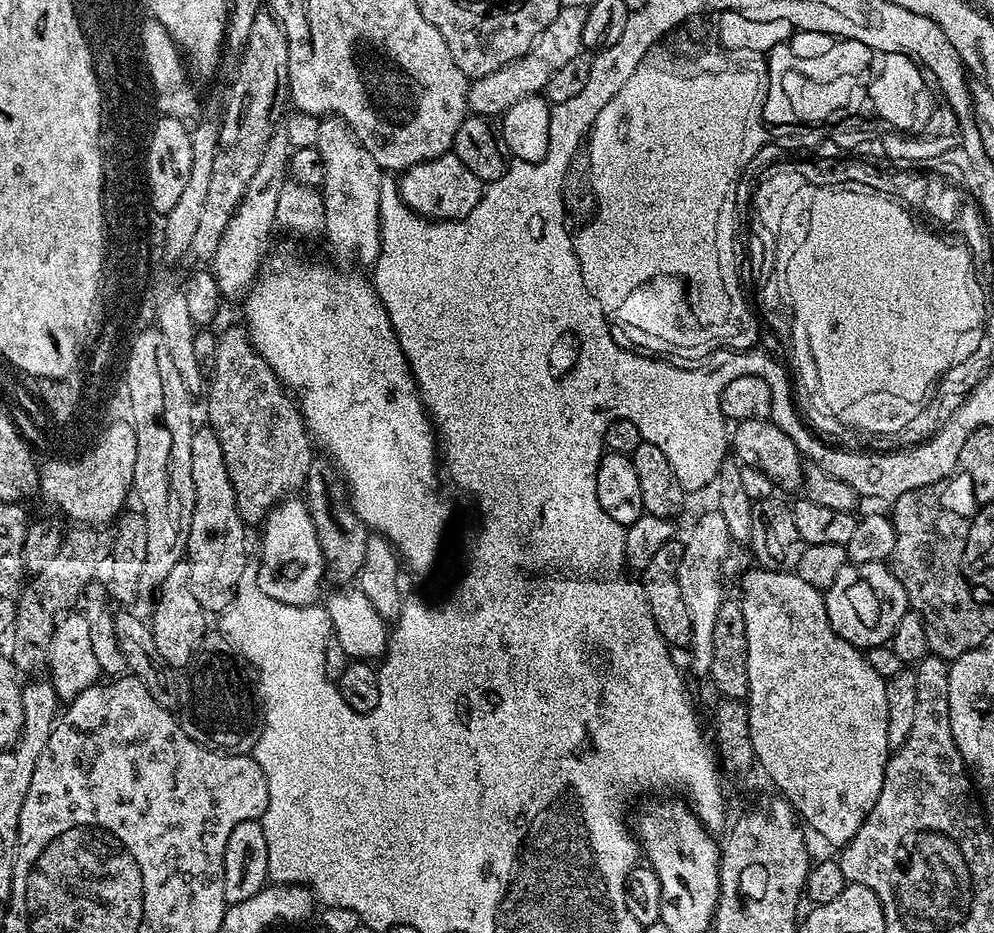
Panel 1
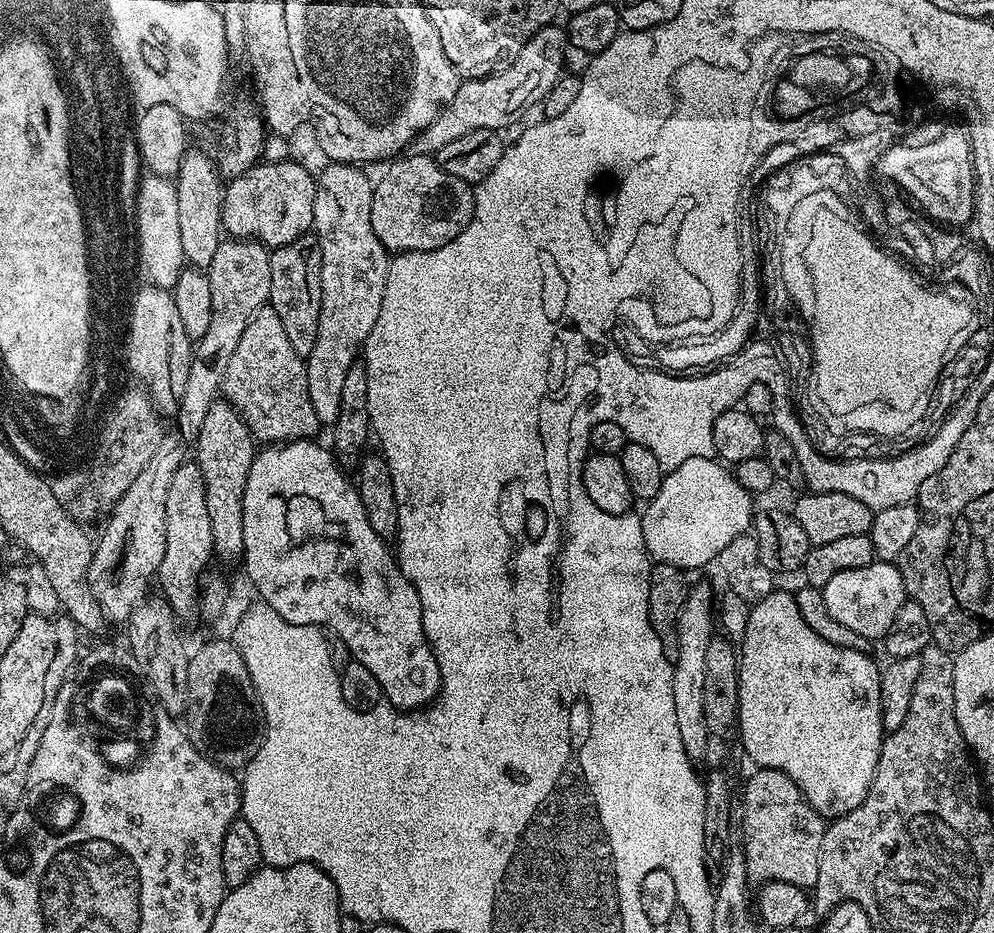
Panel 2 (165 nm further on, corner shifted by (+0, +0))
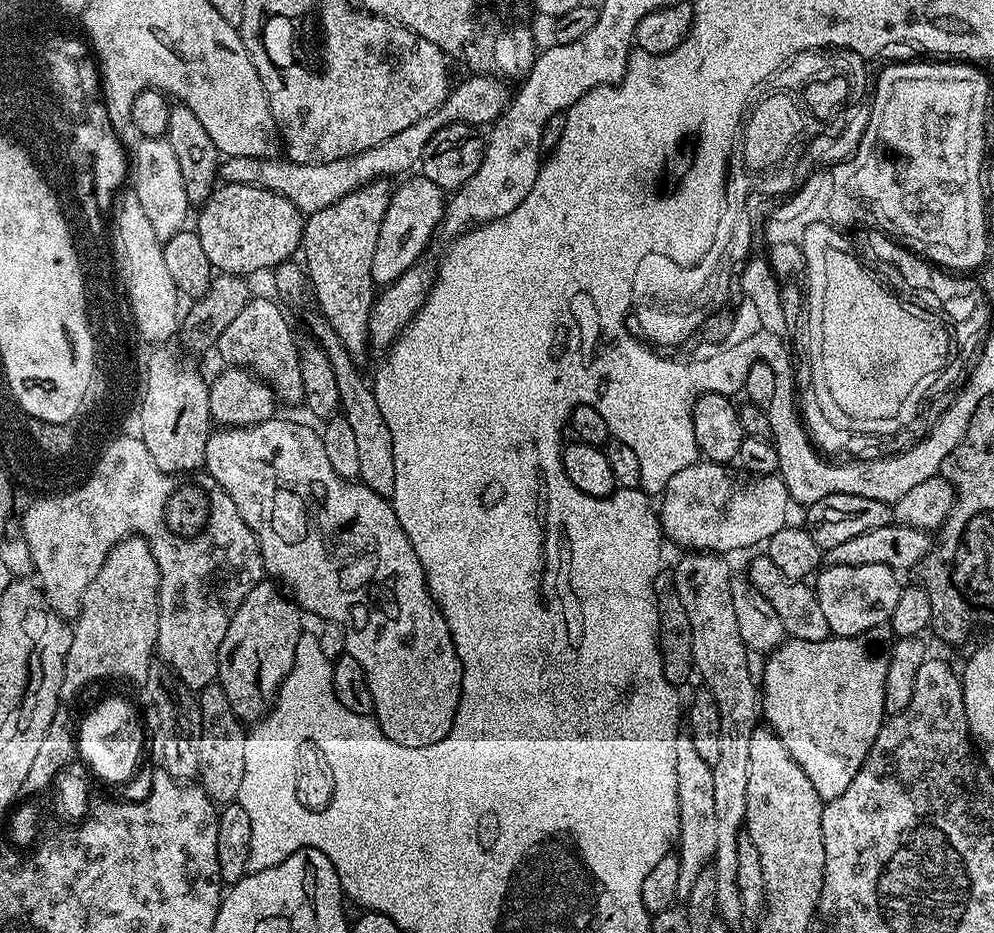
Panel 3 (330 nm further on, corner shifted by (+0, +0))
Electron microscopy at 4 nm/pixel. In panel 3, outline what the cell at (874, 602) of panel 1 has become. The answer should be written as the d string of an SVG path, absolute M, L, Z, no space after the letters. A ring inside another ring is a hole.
M890 566L821 567L814 576L818 606L822 606L826 622L830 622L832 636L857 636L879 624L888 624L898 603L902 587L897 569ZM816 580L816 581L815 581Z

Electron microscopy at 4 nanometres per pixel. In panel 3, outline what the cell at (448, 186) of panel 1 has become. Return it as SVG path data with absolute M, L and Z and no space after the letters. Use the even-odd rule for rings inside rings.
M419 174L408 179L403 181L405 184L401 188L393 191L386 216L382 218L382 230L378 230L372 267L372 283L376 286L393 284L407 268L417 267L419 260L416 259L427 250L432 235L441 231L444 222L445 189L434 186L434 182Z

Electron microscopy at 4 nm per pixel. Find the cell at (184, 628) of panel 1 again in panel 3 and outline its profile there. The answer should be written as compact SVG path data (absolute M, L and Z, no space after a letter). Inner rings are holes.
M160 346L148 360L148 377L142 380L141 420L138 435L158 470L187 474L204 468L206 442L214 431L208 397L209 381L203 380L175 347Z

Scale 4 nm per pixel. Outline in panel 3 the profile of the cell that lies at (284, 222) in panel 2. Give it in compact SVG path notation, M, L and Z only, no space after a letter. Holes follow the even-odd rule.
M230 183L214 188L199 207L194 231L215 271L223 275L251 276L287 263L303 243L305 217L282 195L264 187Z

